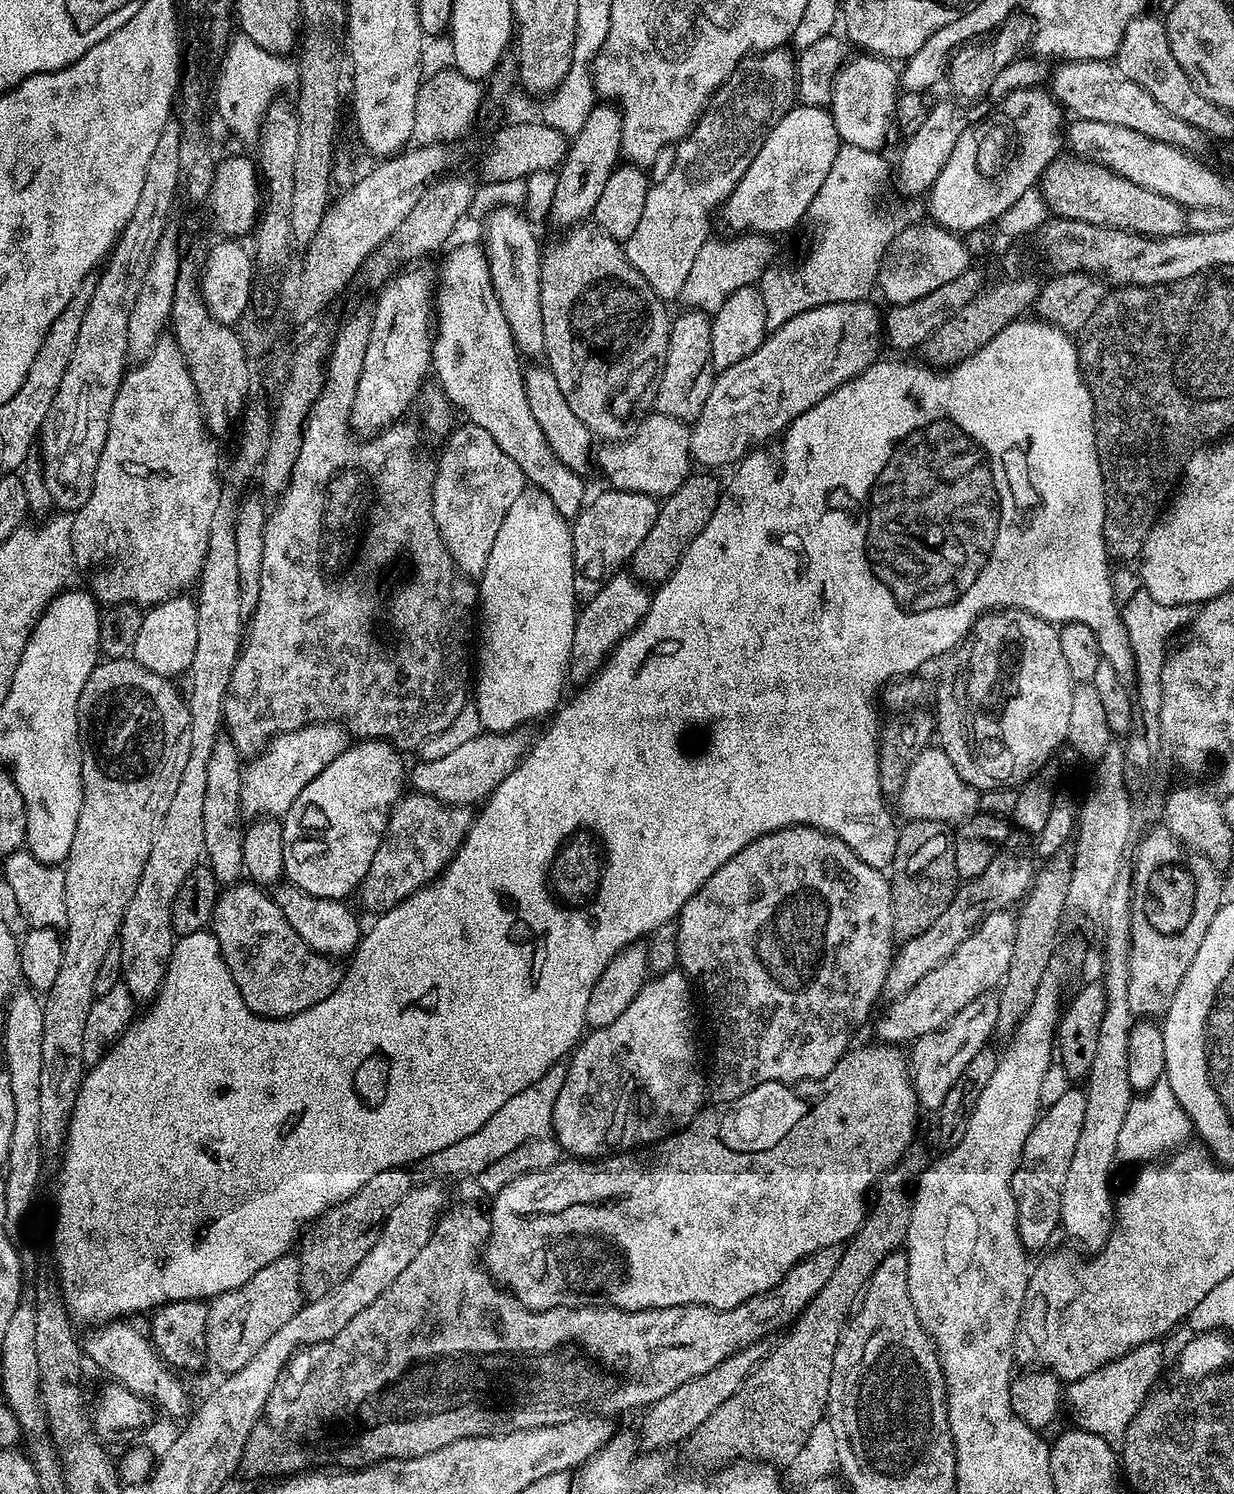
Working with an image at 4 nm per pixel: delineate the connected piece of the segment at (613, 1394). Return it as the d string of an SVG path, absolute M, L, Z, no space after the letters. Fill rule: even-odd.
M460 1204L457 1208L449 1207L447 1211L441 1215L436 1221L436 1229L430 1234L430 1242L426 1242L426 1246L422 1246L422 1250L418 1250L418 1255L412 1259L410 1266L406 1266L406 1270L402 1270L402 1274L398 1274L398 1278L390 1285L390 1290L386 1290L386 1294L382 1294L374 1302L370 1302L370 1306L366 1306L366 1310L361 1310L358 1314L354 1314L354 1318L350 1318L349 1324L343 1330L338 1330L338 1334L331 1342L323 1349L324 1357L320 1360L320 1365L309 1374L304 1380L304 1385L293 1394L289 1400L283 1400L280 1394L273 1394L268 1400L264 1412L260 1415L260 1420L256 1423L256 1429L250 1434L250 1438L246 1442L246 1450L244 1451L244 1463L242 1472L248 1476L276 1476L275 1478L283 1477L285 1474L300 1474L305 1470L315 1469L317 1466L339 1466L344 1470L355 1470L363 1468L370 1464L376 1464L380 1460L397 1460L398 1458L418 1458L424 1454L434 1454L434 1450L442 1450L442 1446L450 1446L452 1442L458 1442L464 1438L474 1438L475 1436L502 1436L508 1432L518 1432L530 1430L531 1428L542 1428L544 1426L558 1426L564 1422L576 1420L579 1416L602 1416L605 1418L615 1417L615 1412L628 1412L631 1408L640 1408L639 1410L647 1409L649 1404L658 1402L658 1398L666 1398L666 1394L670 1394L670 1390L678 1390L678 1386L682 1386L682 1382L690 1382L694 1378L698 1378L698 1374L706 1374L706 1370L714 1370L714 1366L718 1366L718 1362L726 1362L726 1358L730 1358L734 1354L738 1354L742 1349L748 1348L751 1344L759 1344L767 1341L768 1335L771 1332L776 1332L779 1328L787 1329L789 1325L795 1321L796 1317L803 1312L804 1308L818 1294L818 1290L822 1290L822 1286L826 1286L826 1282L830 1282L830 1277L836 1269L836 1261L838 1252L836 1248L823 1248L814 1254L810 1254L804 1260L799 1260L793 1268L782 1278L782 1282L778 1282L769 1292L764 1292L760 1296L750 1298L746 1302L742 1302L738 1306L734 1306L730 1310L718 1311L716 1308L703 1308L697 1304L690 1304L687 1308L682 1306L674 1306L673 1308L647 1308L641 1312L624 1312L621 1308L555 1308L554 1310L546 1310L545 1312L531 1312L528 1308L523 1308L517 1302L516 1297L511 1292L500 1287L492 1275L488 1273L487 1267L482 1263L481 1249L488 1243L488 1212L485 1209L480 1209L476 1204Z

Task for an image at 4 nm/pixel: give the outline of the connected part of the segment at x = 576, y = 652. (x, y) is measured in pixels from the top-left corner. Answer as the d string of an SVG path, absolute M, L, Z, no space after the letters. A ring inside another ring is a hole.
M621 570L611 576L594 594L594 598L587 601L579 609L574 626L574 646L568 659L568 680L583 686L593 680L600 672L600 667L608 661L623 640L646 618L648 608L652 605L653 593L635 576Z

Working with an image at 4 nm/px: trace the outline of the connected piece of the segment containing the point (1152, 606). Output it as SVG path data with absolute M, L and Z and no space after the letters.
M1141 588L1136 591L1130 601L1121 607L1124 628L1131 644L1131 652L1135 658L1136 682L1134 692L1137 705L1152 716L1159 715L1162 704L1161 672L1167 660L1166 646L1170 637L1189 627L1195 620L1195 609L1191 605L1179 604L1168 607L1164 603L1156 602L1148 591Z

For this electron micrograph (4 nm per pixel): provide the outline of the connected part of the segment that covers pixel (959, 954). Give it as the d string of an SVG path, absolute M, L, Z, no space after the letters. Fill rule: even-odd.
M1011 911L992 912L986 916L966 942L942 962L942 966L934 966L918 986L891 1001L892 1005L881 1014L876 1024L877 1034L884 1039L881 1041L888 1046L907 1045L922 1038L922 1034L943 1028L958 1010L962 1010L962 1006L970 1006L970 1002L979 996L991 993L1008 973L1010 954L1014 954L1015 933L1016 917Z

